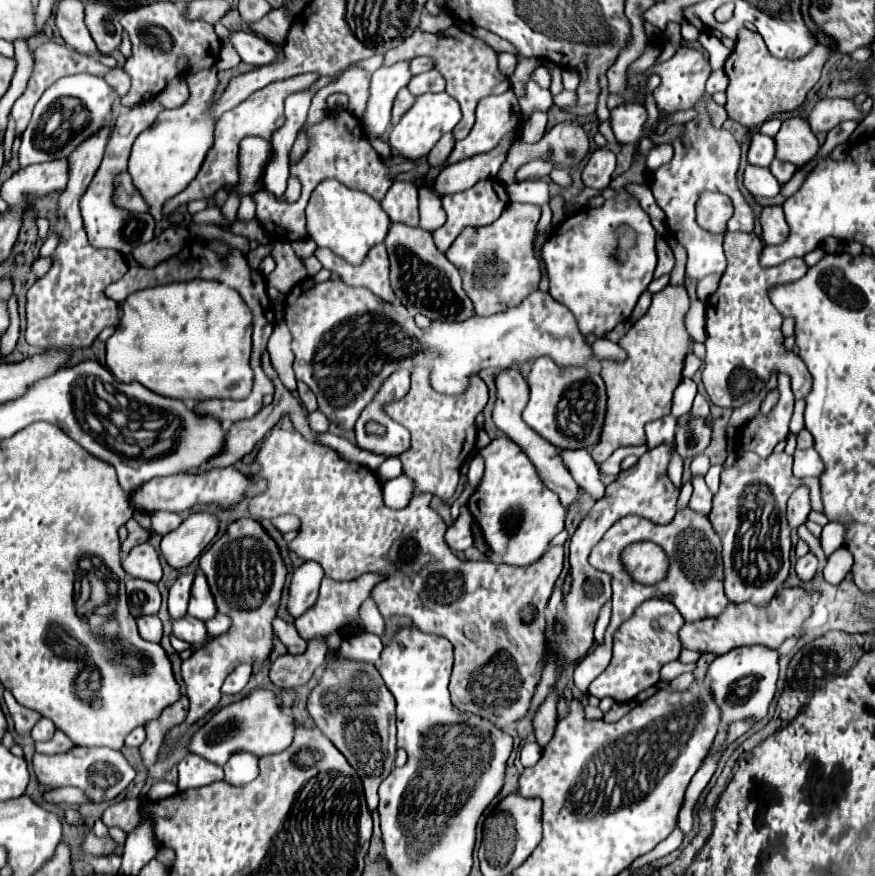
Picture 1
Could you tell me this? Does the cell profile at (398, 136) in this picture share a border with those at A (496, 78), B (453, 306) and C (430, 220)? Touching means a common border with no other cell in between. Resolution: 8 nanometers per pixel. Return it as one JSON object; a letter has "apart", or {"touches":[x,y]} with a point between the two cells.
{"A":{"touches":[458,107]},"B":"apart","C":"apart"}

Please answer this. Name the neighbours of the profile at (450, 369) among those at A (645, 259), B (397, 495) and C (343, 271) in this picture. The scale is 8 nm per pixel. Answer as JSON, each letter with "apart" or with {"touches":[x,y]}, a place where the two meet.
{"A":{"touches":[569,310]},"B":"apart","C":{"touches":[365,288]}}

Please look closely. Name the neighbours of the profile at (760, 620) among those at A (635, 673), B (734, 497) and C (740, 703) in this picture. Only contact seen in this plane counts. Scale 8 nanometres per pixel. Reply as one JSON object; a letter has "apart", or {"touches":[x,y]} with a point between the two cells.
{"A":{"touches":[678,636]},"B":{"touches":[756,604]},"C":{"touches":[746,645]}}

